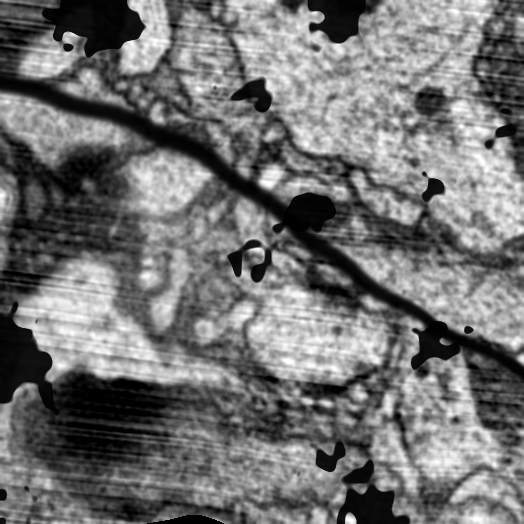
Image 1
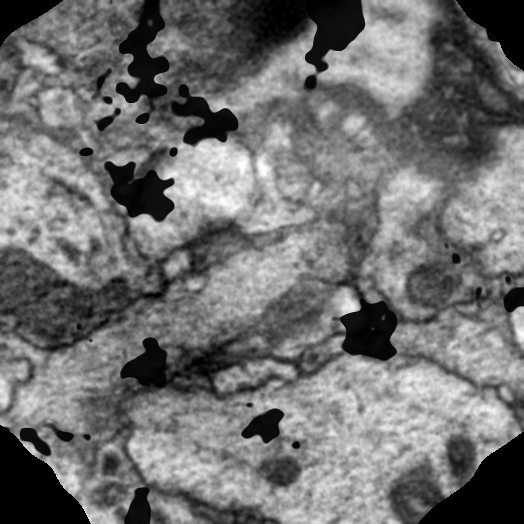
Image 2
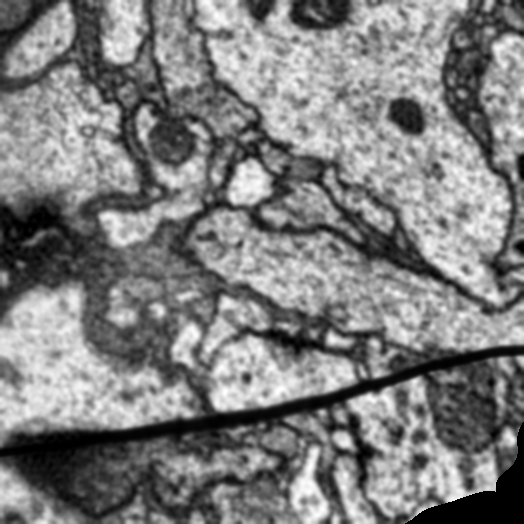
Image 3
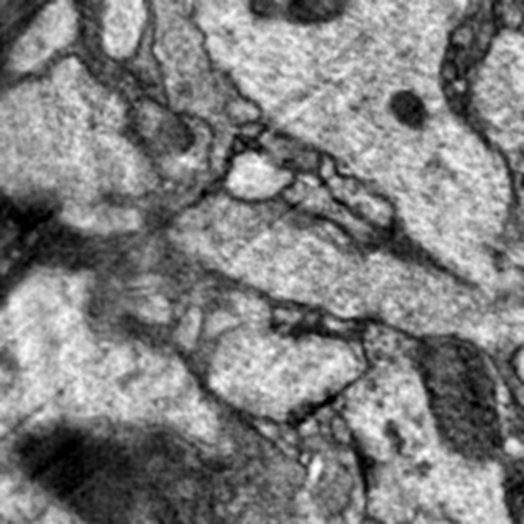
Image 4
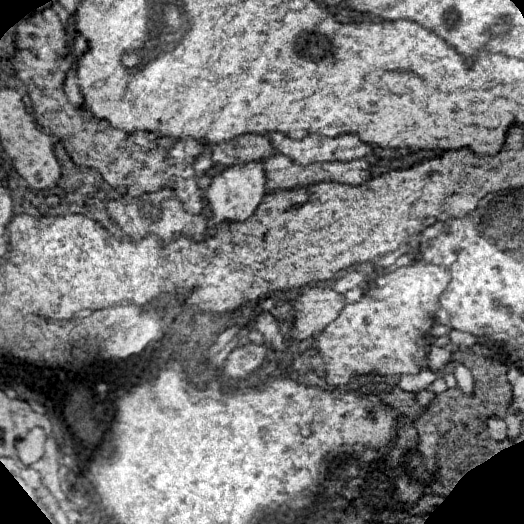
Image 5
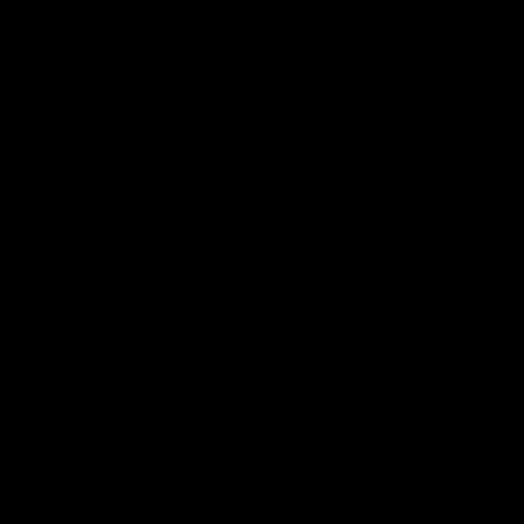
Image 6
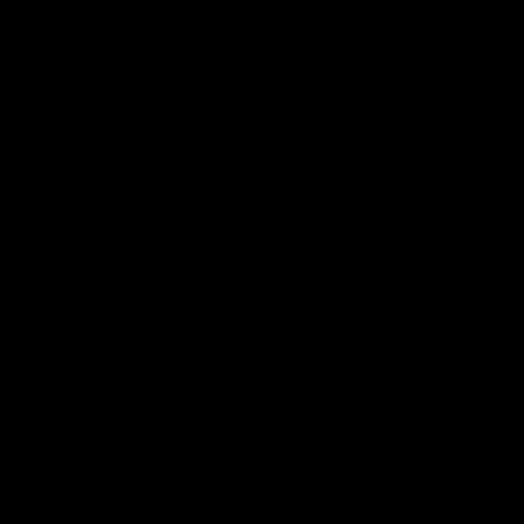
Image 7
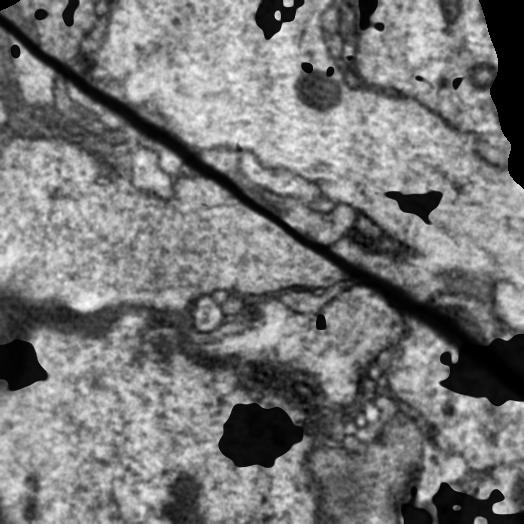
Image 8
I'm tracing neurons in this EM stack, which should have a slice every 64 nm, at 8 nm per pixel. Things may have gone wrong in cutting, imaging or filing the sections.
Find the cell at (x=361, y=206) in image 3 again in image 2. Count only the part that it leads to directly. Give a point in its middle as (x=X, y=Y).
(x=252, y=372)

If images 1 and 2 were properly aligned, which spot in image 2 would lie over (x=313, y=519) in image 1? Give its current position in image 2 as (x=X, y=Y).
(x=72, y=71)

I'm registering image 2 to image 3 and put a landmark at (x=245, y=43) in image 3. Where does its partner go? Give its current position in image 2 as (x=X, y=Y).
(x=442, y=408)

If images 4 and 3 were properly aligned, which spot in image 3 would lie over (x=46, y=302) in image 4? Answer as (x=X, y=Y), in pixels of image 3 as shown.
(x=48, y=314)

